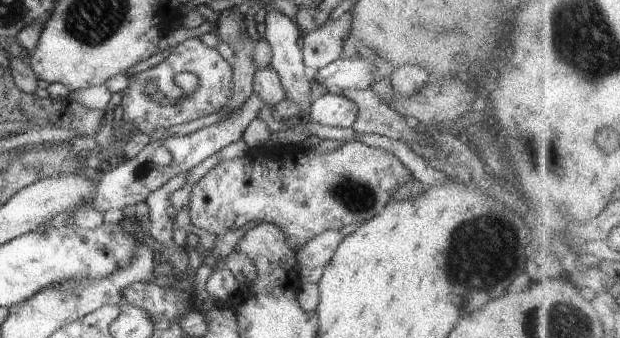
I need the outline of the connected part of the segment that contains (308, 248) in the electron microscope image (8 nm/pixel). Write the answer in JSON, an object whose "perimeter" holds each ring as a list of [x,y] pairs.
{"perimeter":[[[336,230],[325,231],[315,238],[309,239],[309,242],[306,242],[305,246],[296,252],[297,262],[301,267],[308,269],[323,268],[329,264],[337,247],[345,237],[341,230]]]}

